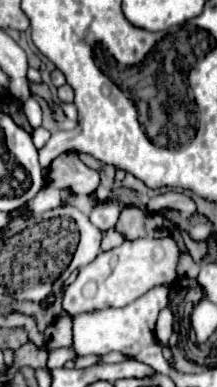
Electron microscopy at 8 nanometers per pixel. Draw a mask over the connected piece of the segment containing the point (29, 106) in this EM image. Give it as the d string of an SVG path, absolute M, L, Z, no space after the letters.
M30 97L23 105L22 110L26 115L30 125L35 129L42 124L42 110L35 98Z

